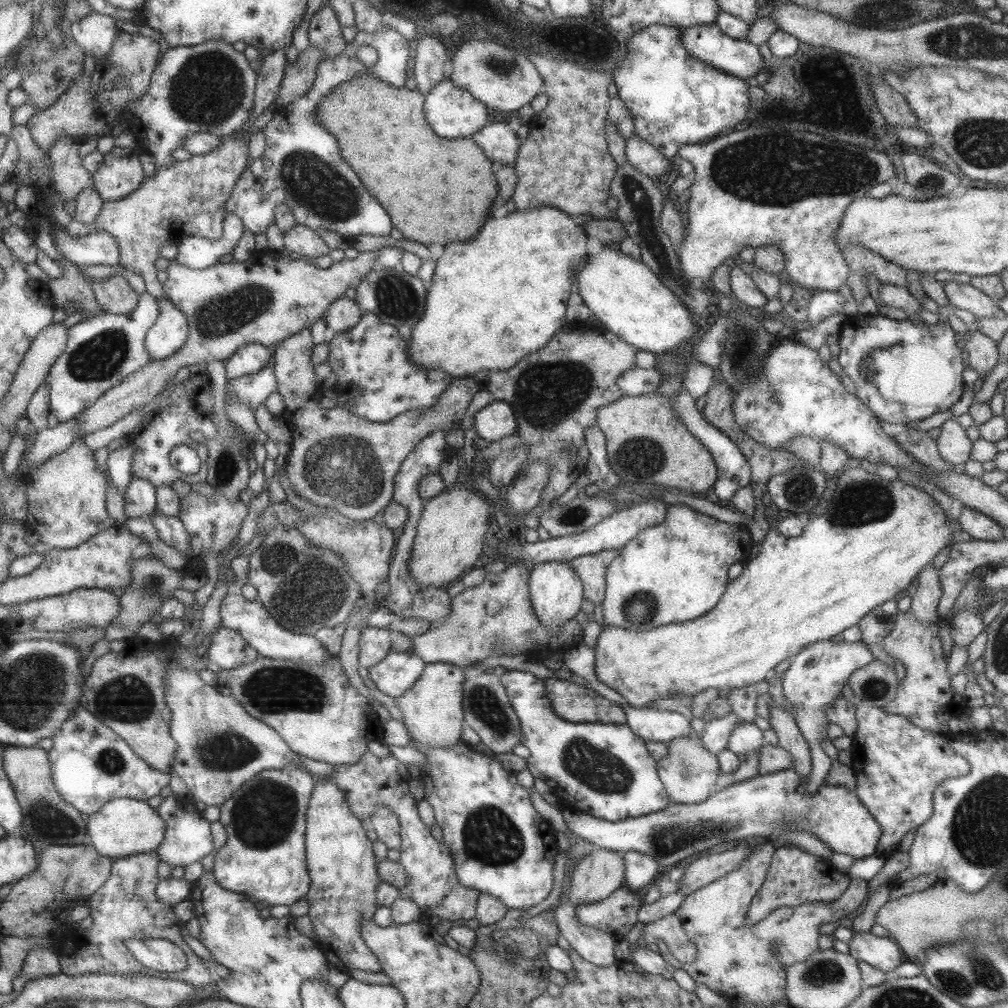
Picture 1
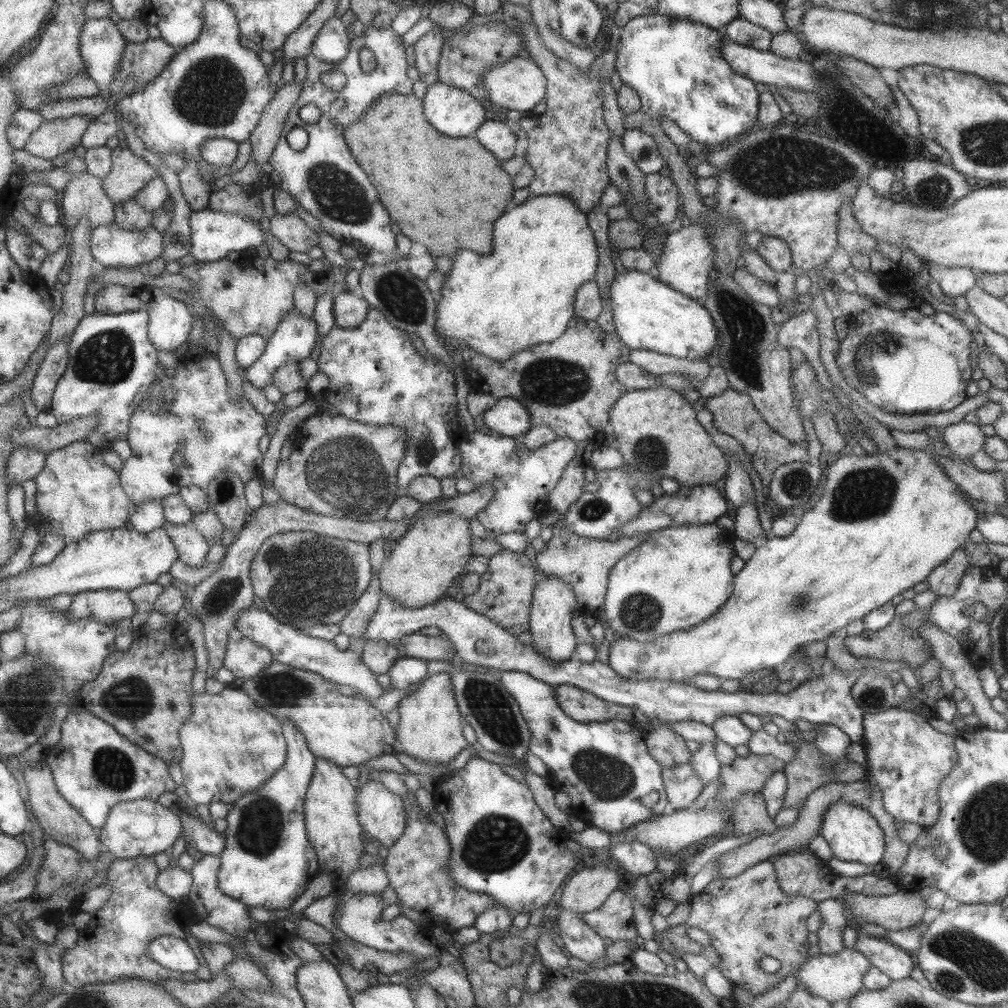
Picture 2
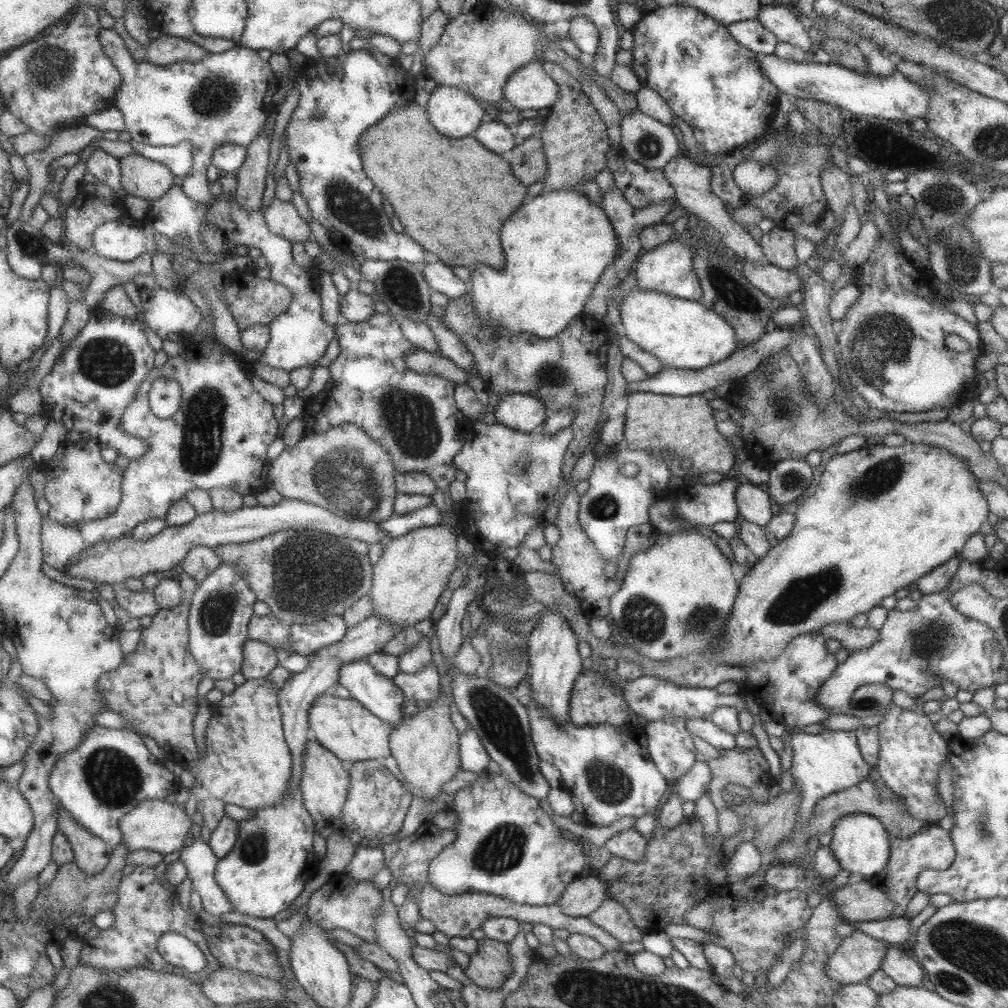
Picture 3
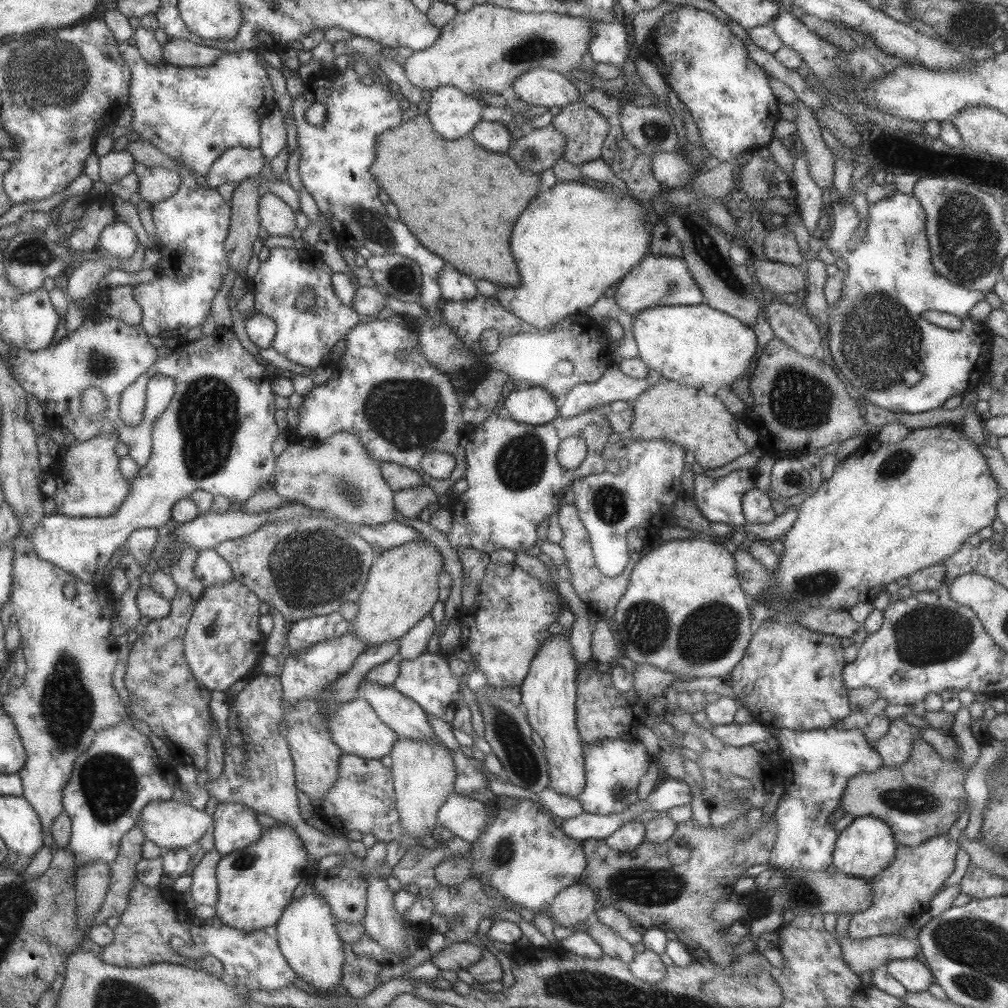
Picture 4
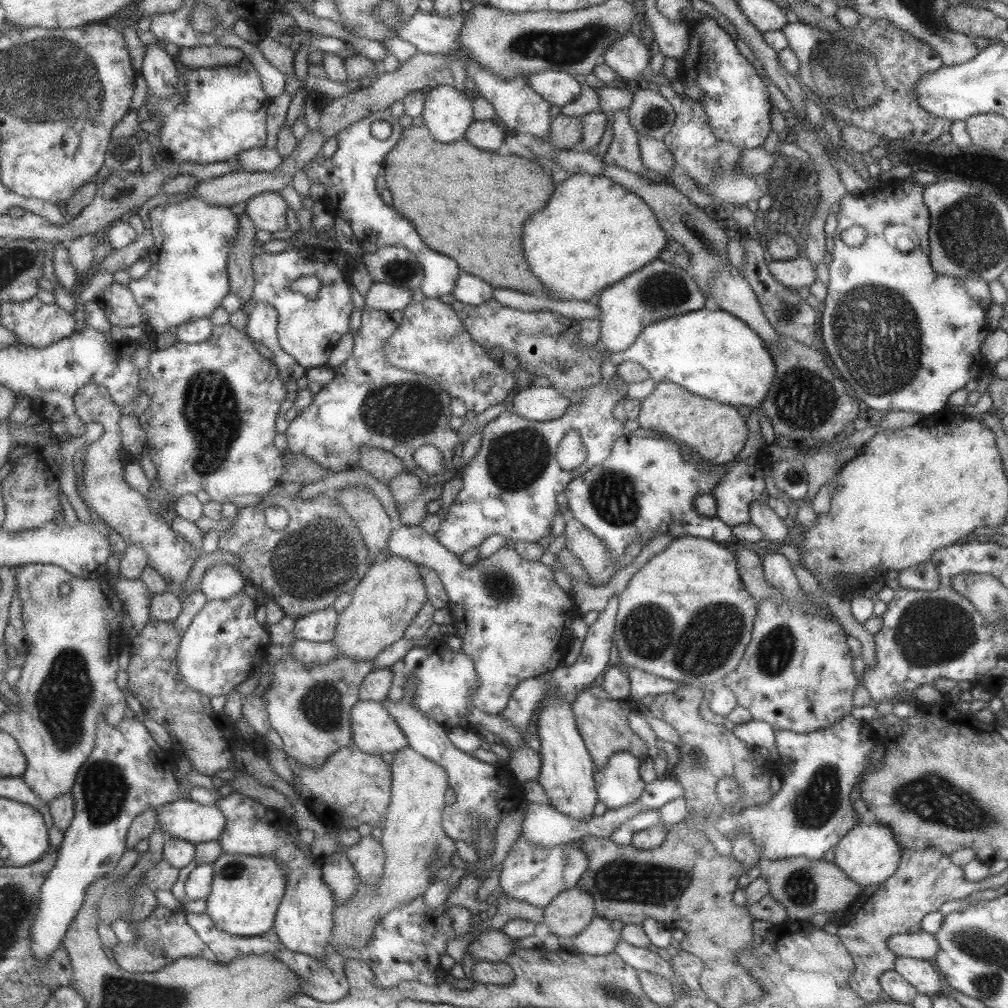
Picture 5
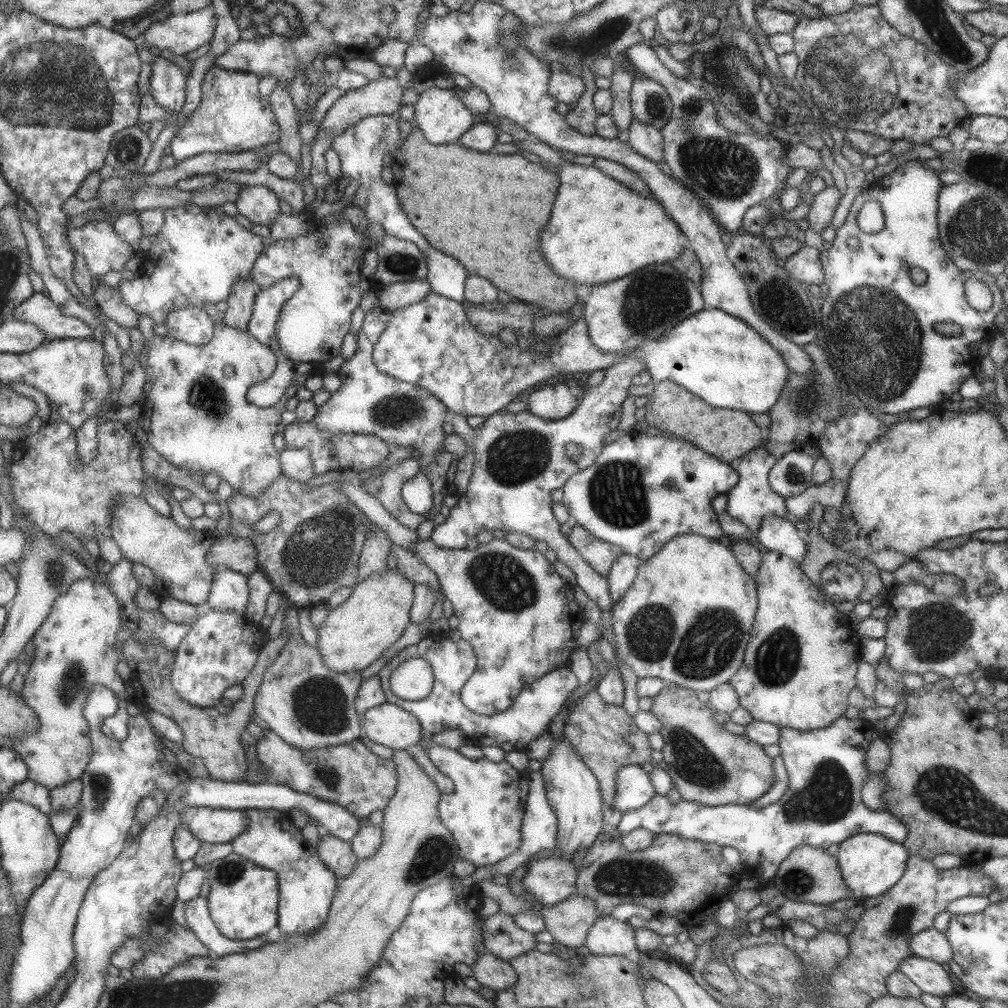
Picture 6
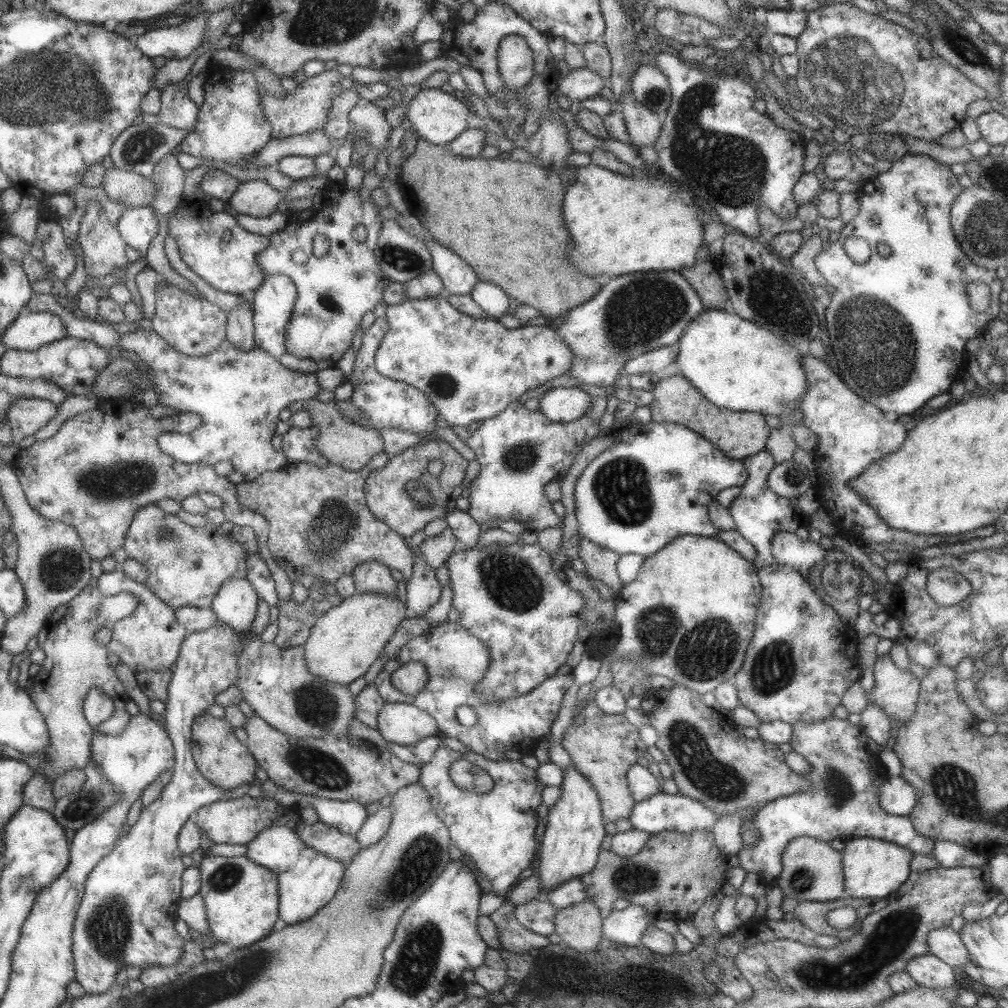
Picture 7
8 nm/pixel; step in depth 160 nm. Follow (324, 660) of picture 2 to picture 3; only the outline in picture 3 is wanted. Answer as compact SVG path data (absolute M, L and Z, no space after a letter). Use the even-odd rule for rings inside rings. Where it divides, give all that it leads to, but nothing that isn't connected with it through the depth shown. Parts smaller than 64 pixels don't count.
M251 615L247 623L247 638L258 640L273 648L295 653L288 643L287 627L271 615ZM366 659L352 660L343 663L337 671L337 684L347 689L351 698L361 703L371 714L381 720L386 720L395 726L406 714L402 714L400 706L405 701L402 691L393 684L392 678L381 676Z

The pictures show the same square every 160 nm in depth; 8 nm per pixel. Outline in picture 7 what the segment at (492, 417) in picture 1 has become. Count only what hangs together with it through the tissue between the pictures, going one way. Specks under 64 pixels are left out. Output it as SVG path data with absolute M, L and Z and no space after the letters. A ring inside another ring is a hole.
M550 387L538 399L539 411L550 422L573 422L591 409L592 397L576 387Z

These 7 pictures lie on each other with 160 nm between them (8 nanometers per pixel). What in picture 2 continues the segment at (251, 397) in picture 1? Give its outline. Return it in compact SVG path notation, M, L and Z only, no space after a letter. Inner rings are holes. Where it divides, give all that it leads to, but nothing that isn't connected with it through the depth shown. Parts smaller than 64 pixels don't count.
M292 308L278 323L273 334L266 340L266 345L261 356L253 364L244 369L245 378L258 389L272 384L272 374L281 364L291 359L299 362L301 359L309 357L309 353L314 347L316 330L317 327L312 318L307 318Z

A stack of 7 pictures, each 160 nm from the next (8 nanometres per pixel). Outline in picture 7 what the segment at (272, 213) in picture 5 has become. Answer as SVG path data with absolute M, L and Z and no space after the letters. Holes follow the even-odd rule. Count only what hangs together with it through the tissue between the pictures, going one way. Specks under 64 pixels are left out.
M260 179L239 182L235 192L227 201L239 215L267 218L276 211L279 193Z

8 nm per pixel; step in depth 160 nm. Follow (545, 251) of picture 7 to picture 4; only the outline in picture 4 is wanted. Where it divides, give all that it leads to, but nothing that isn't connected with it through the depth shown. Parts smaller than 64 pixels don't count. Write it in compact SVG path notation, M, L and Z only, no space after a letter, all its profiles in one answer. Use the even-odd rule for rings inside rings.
M415 115L411 119L407 119L404 122L401 121L393 128L385 129L383 132L376 134L375 150L373 162L368 166L369 174L373 177L377 186L387 192L389 200L399 210L401 222L409 228L409 232L419 240L421 246L425 246L429 252L437 254L439 258L443 258L445 262L449 262L451 266L455 266L455 270L459 270L459 272L473 274L473 277L490 280L499 285L518 285L520 283L515 259L511 258L511 252L509 252L509 230L513 226L513 220L517 220L517 216L523 212L523 208L527 206L527 202L535 196L537 186L539 186L539 176L537 174L525 174L525 172L521 172L517 164L509 156L501 156L501 154L493 154L493 152L483 150L481 146L477 146L473 142L473 139L469 135L461 137L459 140L443 140L432 129L432 124L429 122L427 115Z

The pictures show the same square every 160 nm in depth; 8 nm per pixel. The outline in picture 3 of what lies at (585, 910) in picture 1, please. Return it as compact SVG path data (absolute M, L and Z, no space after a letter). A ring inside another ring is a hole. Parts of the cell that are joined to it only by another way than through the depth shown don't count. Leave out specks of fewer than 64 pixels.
M609 896L587 918L593 925L605 931L619 943L640 942L642 939L644 931L633 925L623 904L617 902L617 900L611 900Z

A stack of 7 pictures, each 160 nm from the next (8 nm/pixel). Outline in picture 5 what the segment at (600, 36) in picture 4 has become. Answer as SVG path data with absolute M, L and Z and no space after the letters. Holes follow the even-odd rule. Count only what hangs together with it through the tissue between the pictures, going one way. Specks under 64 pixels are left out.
M629 30L606 48L603 63L616 73L617 78L637 80L649 65L652 51Z

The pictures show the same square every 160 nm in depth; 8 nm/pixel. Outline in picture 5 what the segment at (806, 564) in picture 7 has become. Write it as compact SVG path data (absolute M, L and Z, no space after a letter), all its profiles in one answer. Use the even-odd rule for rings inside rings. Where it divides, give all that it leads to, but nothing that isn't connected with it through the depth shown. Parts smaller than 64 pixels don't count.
M754 500L748 508L750 522L753 523L764 534L763 540L768 540L771 546L779 543L787 545L787 525L782 518L767 505L766 502Z

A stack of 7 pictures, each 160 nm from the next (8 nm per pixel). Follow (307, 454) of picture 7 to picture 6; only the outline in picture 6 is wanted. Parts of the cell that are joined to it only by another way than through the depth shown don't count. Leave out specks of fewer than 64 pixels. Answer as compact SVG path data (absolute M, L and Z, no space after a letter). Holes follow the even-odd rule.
M375 305L364 314L356 332L355 352L335 372L340 380L339 388L329 393L325 404L317 407L317 414L311 420L299 422L296 419L282 432L286 448L307 448L310 452L315 477L339 470L338 461L333 458L331 439L341 433L372 435L388 445L409 446L415 449L413 458L417 458L421 467L427 467L435 455L444 449L446 434L442 424L448 410L441 401L425 388L386 375L373 364L373 345L387 326L390 313L388 309Z

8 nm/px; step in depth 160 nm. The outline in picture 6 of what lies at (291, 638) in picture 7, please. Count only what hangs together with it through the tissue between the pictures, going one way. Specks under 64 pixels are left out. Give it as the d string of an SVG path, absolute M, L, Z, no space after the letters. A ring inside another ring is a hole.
M284 623L282 632L277 638L269 640L259 649L258 657L253 668L245 678L242 697L232 704L226 715L219 714L215 707L200 707L189 704L186 700L175 694L171 688L170 674L174 663L174 651L166 649L161 640L148 641L135 640L129 637L122 644L122 656L130 668L130 678L134 687L133 703L139 711L148 708L152 715L162 715L171 719L182 731L181 746L187 754L201 758L209 776L218 782L237 782L245 780L248 765L239 740L245 733L245 725L254 712L253 701L259 685L265 675L267 667L277 658L280 648L285 644L286 637L290 635Z

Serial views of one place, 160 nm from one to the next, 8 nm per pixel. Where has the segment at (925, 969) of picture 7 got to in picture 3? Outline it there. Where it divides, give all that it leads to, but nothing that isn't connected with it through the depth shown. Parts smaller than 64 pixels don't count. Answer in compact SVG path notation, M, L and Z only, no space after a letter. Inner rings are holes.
M890 946L885 950L880 969L895 984L901 986L919 986L924 970L913 958L901 951L900 947Z

